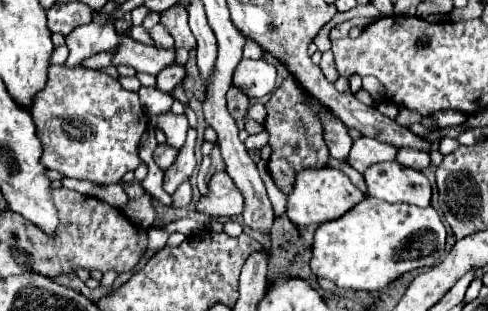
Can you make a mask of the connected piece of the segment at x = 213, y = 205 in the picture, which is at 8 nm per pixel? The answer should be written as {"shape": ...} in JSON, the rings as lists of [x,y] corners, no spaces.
{"shape":[[[216,172],[210,180],[210,194],[198,204],[198,212],[212,218],[240,216],[244,208],[244,196],[226,172]]]}

